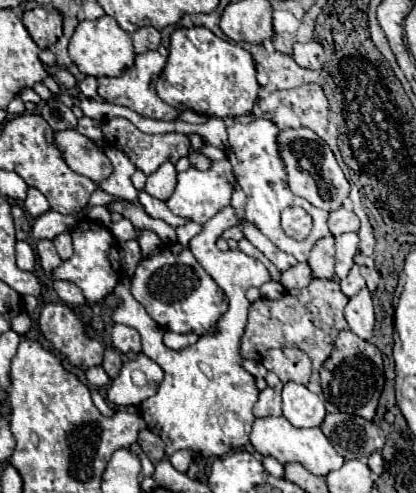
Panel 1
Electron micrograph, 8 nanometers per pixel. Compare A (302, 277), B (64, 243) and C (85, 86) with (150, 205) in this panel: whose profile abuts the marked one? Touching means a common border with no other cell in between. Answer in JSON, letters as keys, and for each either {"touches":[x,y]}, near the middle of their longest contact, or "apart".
{"A":"apart","B":"apart","C":"apart"}

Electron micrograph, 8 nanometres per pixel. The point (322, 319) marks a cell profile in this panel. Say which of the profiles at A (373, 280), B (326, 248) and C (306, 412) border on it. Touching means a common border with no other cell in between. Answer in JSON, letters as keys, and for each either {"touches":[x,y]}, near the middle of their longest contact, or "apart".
{"A":"apart","B":{"touches":[324,278]},"C":{"touches":[313,391]}}

